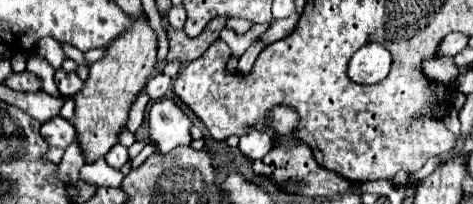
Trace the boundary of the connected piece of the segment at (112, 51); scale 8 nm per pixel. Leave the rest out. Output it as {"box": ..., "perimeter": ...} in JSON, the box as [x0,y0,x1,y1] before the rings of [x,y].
{"box":[75,16,157,162],"perimeter":[[[129,16],[131,30],[121,34],[119,40],[111,42],[103,50],[103,58],[91,62],[89,78],[83,84],[83,90],[75,94],[75,128],[77,128],[77,142],[83,148],[87,162],[93,162],[105,156],[115,144],[121,126],[127,124],[127,112],[135,96],[145,88],[147,80],[155,72],[155,56],[157,56],[157,32],[149,26],[149,18]]]}

